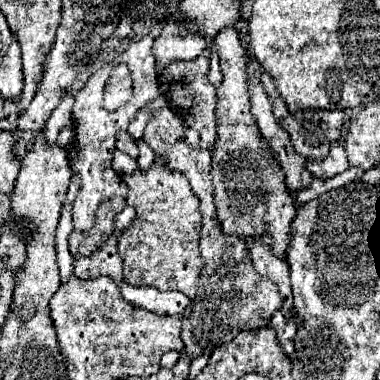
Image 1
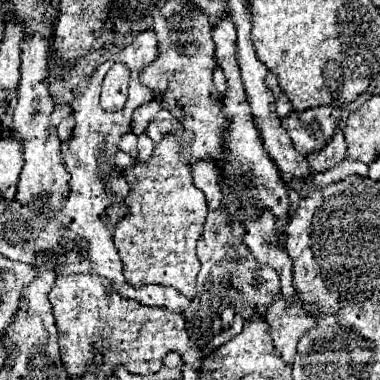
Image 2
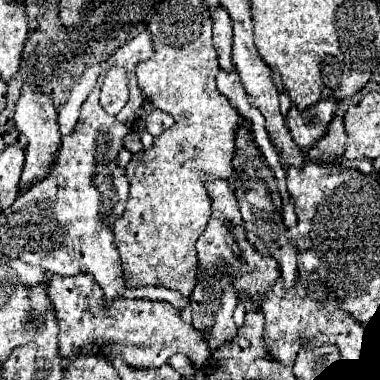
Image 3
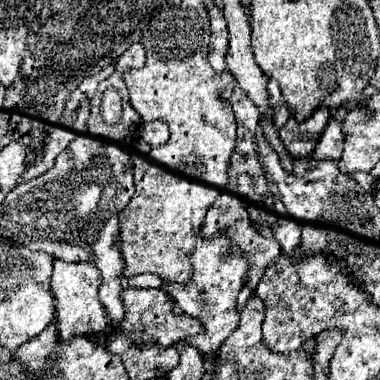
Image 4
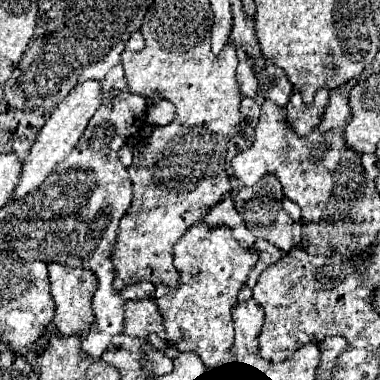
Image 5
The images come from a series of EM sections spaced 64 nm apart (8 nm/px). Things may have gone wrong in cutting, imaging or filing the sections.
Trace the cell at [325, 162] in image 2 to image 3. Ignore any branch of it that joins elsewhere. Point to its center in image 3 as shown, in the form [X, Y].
[334, 143]

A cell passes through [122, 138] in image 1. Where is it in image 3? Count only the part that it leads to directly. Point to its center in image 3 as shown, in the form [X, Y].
[133, 142]

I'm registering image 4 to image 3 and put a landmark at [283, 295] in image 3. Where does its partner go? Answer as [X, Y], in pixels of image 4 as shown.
[286, 285]

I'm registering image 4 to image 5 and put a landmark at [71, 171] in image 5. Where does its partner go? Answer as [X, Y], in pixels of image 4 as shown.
[74, 161]

